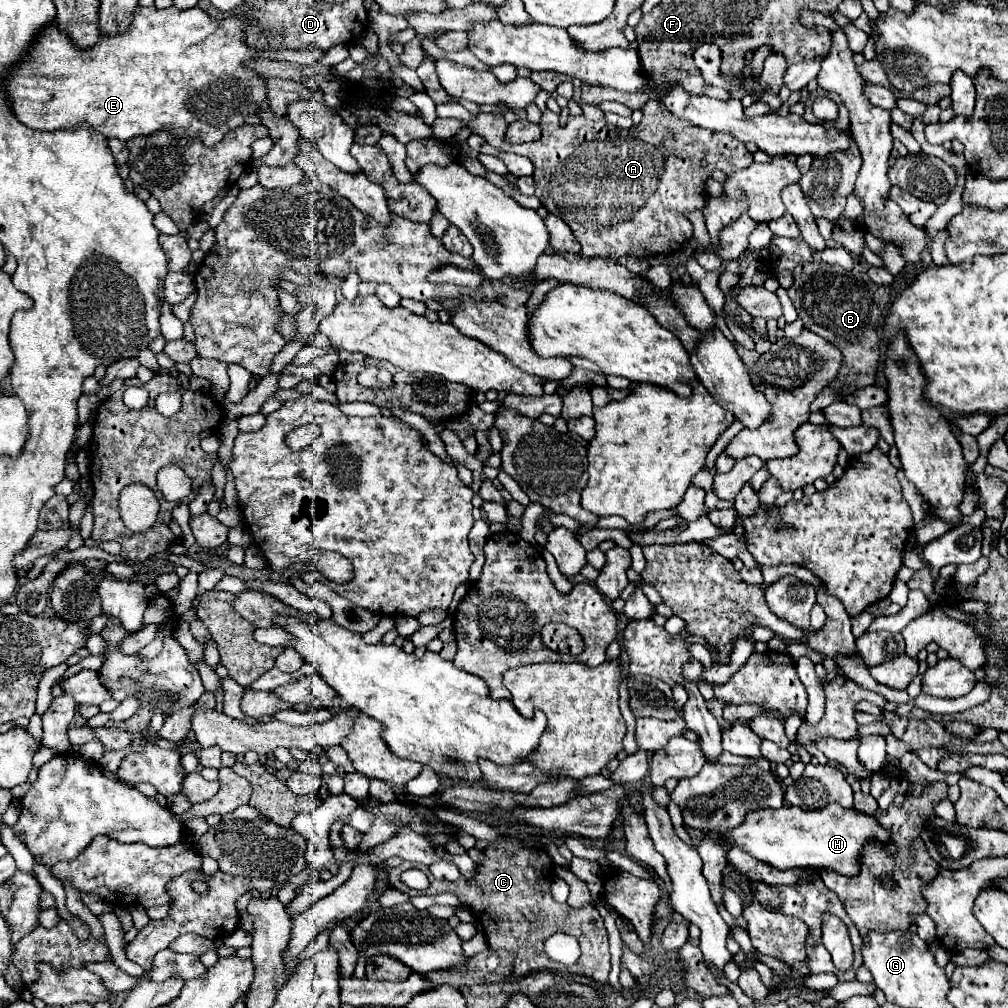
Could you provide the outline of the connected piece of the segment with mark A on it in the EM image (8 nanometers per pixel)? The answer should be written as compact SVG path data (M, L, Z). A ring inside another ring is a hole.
M648 102L644 108L644 118L638 126L630 130L616 128L606 120L590 122L584 116L570 118L564 126L558 120L558 114L544 110L540 126L542 138L528 144L508 144L504 140L504 118L496 114L476 114L470 122L462 122L456 118L436 118L432 128L434 138L450 140L460 128L470 126L476 134L480 134L492 148L502 152L514 152L530 158L534 164L534 182L536 182L536 198L542 206L548 208L550 214L556 214L566 220L572 228L574 236L582 246L584 256L636 256L648 258L654 254L676 254L684 248L684 244L692 236L692 222L688 220L688 212L694 212L704 206L704 182L712 176L714 170L722 172L738 172L752 164L752 152L744 146L744 142L736 140L730 134L720 132L688 132L688 122L670 114L662 102Z

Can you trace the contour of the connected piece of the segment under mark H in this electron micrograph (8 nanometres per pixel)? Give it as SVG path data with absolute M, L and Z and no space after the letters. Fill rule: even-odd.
M828 804L818 810L802 810L798 806L782 806L778 810L758 808L744 816L744 822L732 830L720 834L722 846L736 846L746 854L762 860L778 870L792 868L828 868L844 876L856 876L860 870L860 852L868 838L876 838L888 846L888 852L896 854L896 846L888 842L886 832L872 816L844 810L840 804Z

